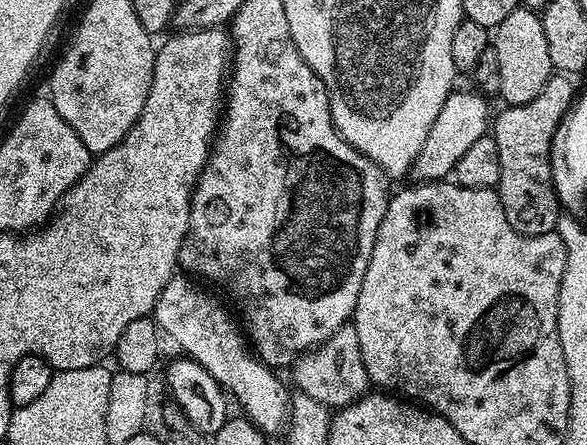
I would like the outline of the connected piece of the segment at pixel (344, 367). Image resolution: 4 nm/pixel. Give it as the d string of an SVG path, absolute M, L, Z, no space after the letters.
M346 323L336 334L332 334L322 344L309 352L303 352L292 365L294 372L294 388L303 392L330 410L347 408L361 396L366 395L372 381L364 366L364 358L360 354L360 338L356 338L353 323Z

